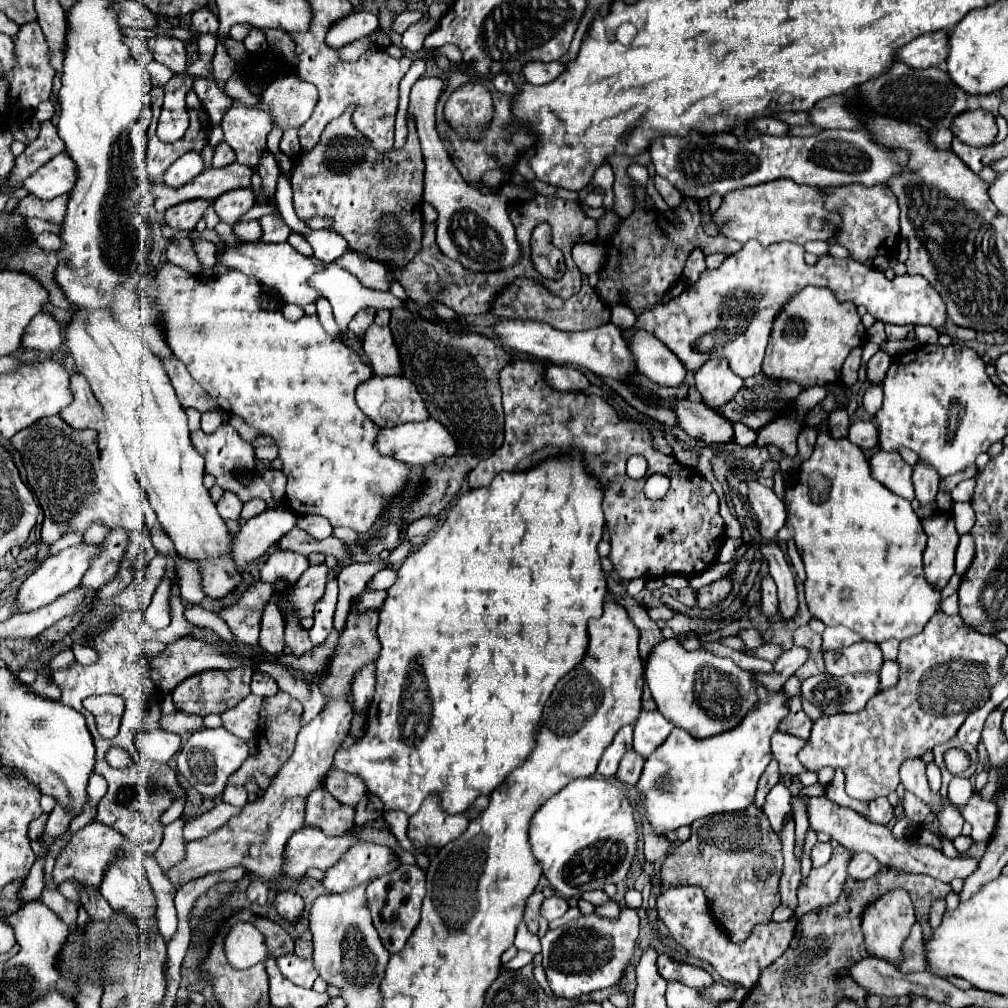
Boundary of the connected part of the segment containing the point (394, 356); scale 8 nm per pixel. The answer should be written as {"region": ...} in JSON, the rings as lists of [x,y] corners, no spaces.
{"region":[[[373,323],[363,337],[363,349],[365,349],[365,355],[371,359],[375,375],[379,377],[401,375],[399,351],[395,347],[389,327],[381,327]]]}

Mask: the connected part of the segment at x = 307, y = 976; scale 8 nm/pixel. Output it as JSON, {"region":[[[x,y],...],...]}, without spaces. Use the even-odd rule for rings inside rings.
{"region":[[[289,953],[289,955],[283,955],[277,959],[279,963],[279,969],[281,973],[299,987],[305,987],[305,989],[311,989],[315,979],[317,979],[317,971],[313,967],[313,959],[301,959],[297,957],[295,953]]]}

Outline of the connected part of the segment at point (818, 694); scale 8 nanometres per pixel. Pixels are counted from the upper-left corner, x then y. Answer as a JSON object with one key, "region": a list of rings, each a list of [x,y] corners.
{"region":[[[827,673],[809,677],[801,685],[803,697],[817,705],[823,715],[861,711],[879,691],[879,673],[851,673],[831,677]]]}

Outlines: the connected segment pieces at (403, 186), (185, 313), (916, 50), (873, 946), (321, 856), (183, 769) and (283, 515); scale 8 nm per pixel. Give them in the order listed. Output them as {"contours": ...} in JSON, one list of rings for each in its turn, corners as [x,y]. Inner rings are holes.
{"contours":[[[[345,113],[339,119],[333,119],[323,135],[321,143],[315,145],[315,151],[299,155],[293,163],[291,183],[293,183],[293,207],[297,217],[309,219],[315,215],[333,217],[337,231],[345,237],[353,251],[369,255],[381,263],[403,267],[419,249],[421,249],[421,205],[423,205],[423,155],[419,145],[419,135],[415,131],[415,121],[409,117],[409,139],[403,151],[389,151],[387,155],[375,153],[367,147],[365,139],[357,135],[359,131],[351,123],[351,115]],[[393,215],[405,227],[405,249],[401,255],[393,255],[391,247],[383,247],[379,239],[381,219]]],[[[167,263],[157,271],[155,287],[147,287],[147,297],[151,297],[173,355],[213,399],[223,399],[223,409],[275,439],[287,477],[285,495],[297,515],[321,515],[331,527],[349,527],[357,533],[371,531],[409,475],[407,463],[379,455],[375,449],[379,427],[355,403],[355,389],[373,375],[371,369],[341,339],[329,337],[317,315],[305,315],[291,323],[281,311],[263,309],[257,301],[257,293],[261,293],[257,279],[231,271],[219,279],[203,279],[203,283],[193,275],[193,287],[185,287],[189,281],[189,271]]],[[[935,31],[921,35],[913,39],[911,43],[903,45],[895,53],[895,61],[905,63],[907,67],[913,69],[929,69],[929,67],[941,67],[947,59],[947,33],[945,31]]],[[[889,891],[887,895],[881,895],[867,911],[863,913],[863,935],[865,935],[865,945],[871,955],[885,957],[887,961],[897,961],[901,959],[901,945],[909,935],[909,929],[915,923],[915,913],[913,913],[913,903],[907,895],[907,891]]],[[[299,829],[287,841],[287,863],[283,865],[283,875],[287,879],[301,879],[309,867],[327,871],[335,865],[347,847],[359,843],[352,833],[345,832],[339,839],[327,837],[321,829]]],[[[199,729],[191,733],[177,757],[177,773],[187,779],[201,795],[217,797],[223,793],[227,779],[241,767],[241,763],[249,757],[247,741],[229,733],[227,729]]],[[[267,509],[265,513],[245,521],[233,539],[233,559],[239,569],[261,557],[267,549],[295,527],[295,513],[289,509]]]]}

